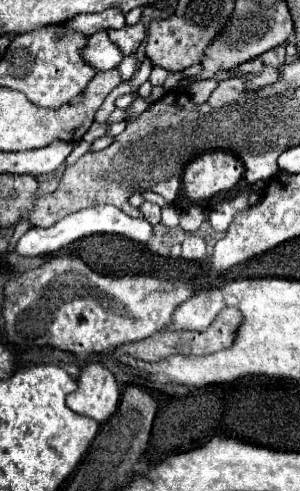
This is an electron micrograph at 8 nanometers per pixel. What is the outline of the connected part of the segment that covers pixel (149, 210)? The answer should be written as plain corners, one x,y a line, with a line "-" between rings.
144,202
140,210
142,210
144,218
146,218
152,226
156,226
156,224
160,222
160,208
158,208
156,204
152,204
152,202

